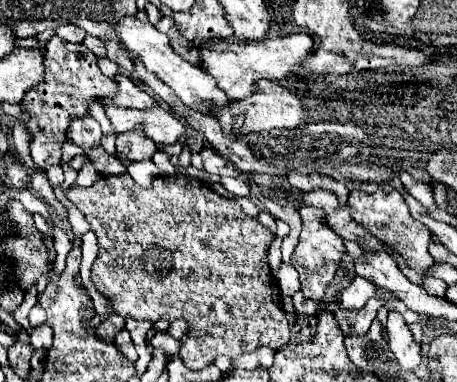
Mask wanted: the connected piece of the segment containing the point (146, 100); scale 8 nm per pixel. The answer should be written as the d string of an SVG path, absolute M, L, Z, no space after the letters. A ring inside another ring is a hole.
M124 73L118 75L116 81L120 85L120 95L112 95L112 99L102 99L102 103L114 103L114 105L132 107L132 109L152 109L158 105L152 95L148 95L138 85L134 85L132 79L126 77Z

